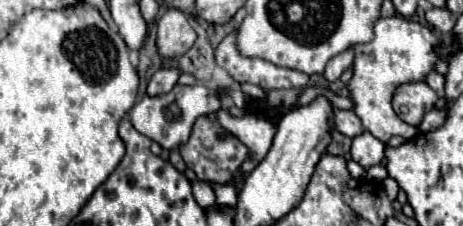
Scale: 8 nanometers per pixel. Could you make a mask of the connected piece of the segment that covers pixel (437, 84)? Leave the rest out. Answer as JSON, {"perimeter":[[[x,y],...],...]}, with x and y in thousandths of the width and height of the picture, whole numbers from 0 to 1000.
{"perimeter":[[[931,314],[918,358],[922,358],[922,376],[927,376],[931,394],[940,394],[948,420],[957,412],[957,385],[961,385],[961,341],[957,341],[957,332],[948,332],[944,314]]]}

